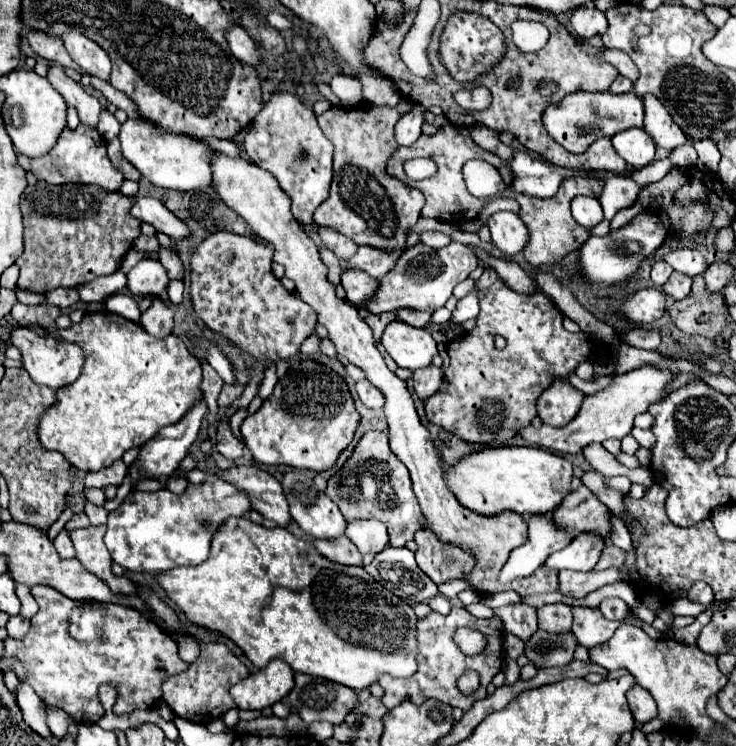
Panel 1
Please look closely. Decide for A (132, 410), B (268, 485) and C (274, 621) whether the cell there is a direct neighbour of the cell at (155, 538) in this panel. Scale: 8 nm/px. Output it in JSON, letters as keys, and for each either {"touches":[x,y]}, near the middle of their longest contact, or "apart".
{"A":"apart","B":{"touches":[237,488]},"C":{"touches":[209,549]}}

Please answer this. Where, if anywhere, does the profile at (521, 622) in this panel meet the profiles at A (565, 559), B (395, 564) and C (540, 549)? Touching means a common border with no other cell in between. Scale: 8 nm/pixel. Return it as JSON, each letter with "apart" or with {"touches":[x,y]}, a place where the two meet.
{"A":"apart","B":"apart","C":"apart"}

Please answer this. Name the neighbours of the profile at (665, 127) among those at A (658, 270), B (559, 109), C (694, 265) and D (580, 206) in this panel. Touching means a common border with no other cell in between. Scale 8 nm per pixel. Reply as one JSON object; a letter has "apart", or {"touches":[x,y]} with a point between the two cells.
{"A":"apart","B":{"touches":[643,112]},"C":"apart","D":"apart"}

